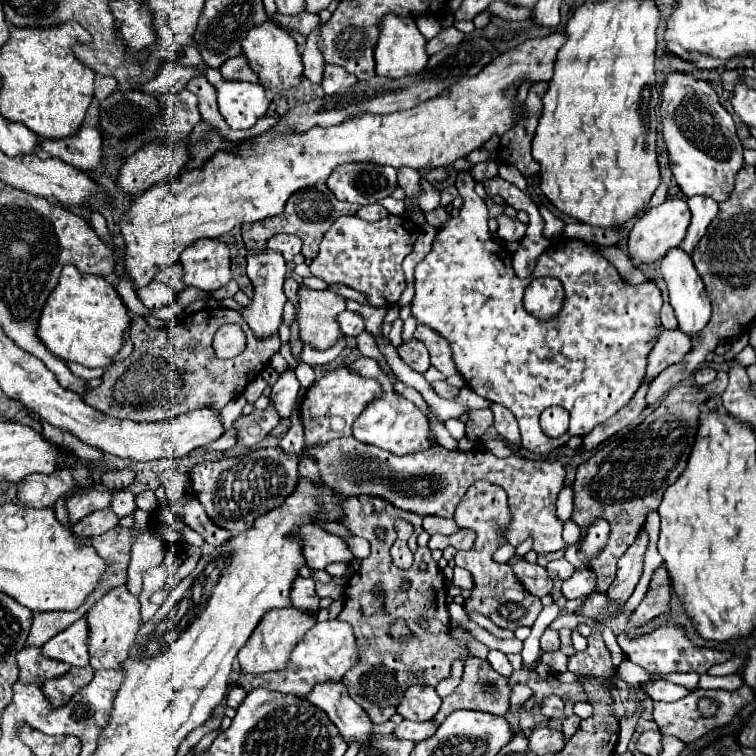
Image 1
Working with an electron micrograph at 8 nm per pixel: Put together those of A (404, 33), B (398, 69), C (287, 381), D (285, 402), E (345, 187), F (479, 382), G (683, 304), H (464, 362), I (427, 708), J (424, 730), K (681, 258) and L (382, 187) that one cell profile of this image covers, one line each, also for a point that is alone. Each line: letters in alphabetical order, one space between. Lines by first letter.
A B
C D
E L
F H
G K
I
J

